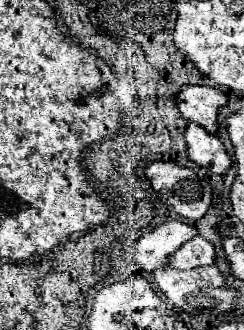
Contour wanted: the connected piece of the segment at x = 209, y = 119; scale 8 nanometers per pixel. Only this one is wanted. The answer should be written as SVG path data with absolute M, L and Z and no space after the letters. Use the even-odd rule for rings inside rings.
M182 86L182 90L174 98L180 116L186 122L200 124L206 132L216 134L216 116L218 108L226 104L226 94L222 90L210 86Z

